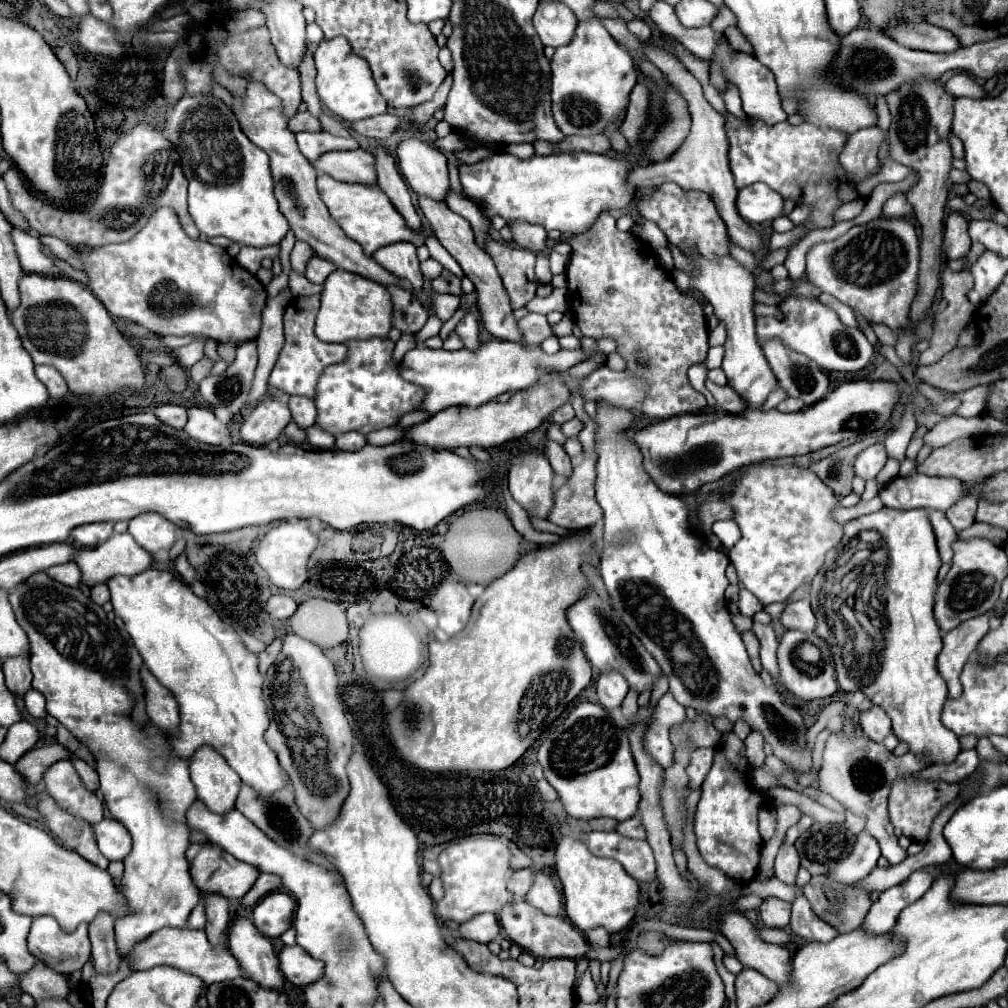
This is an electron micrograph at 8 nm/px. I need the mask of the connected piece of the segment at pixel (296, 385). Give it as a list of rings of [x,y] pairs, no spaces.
[[[314,294],[308,298],[294,298],[284,312],[286,342],[278,354],[278,360],[272,368],[268,382],[270,382],[270,386],[274,386],[290,396],[306,396],[306,398],[314,400],[316,384],[318,384],[318,378],[322,376],[324,368],[342,362],[348,354],[348,348],[342,348],[340,344],[322,342],[314,336],[314,318],[318,314],[318,306],[320,306],[320,294]]]

